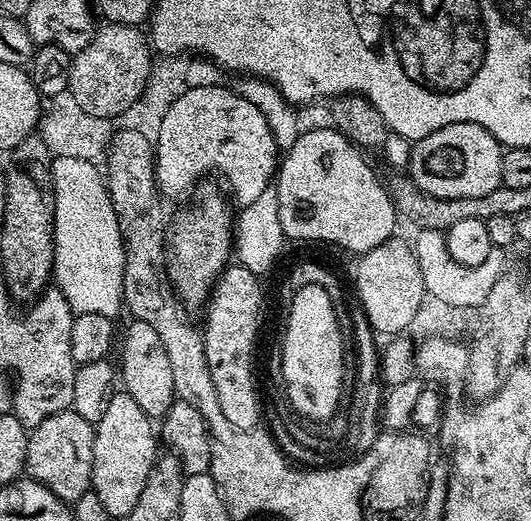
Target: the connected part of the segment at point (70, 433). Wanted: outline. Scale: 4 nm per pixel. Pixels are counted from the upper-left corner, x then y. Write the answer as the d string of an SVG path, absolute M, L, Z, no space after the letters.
M73 411L49 415L45 423L34 426L28 432L25 451L26 476L49 487L49 491L53 491L57 499L74 503L91 489L94 442L95 425L81 419L81 415Z

